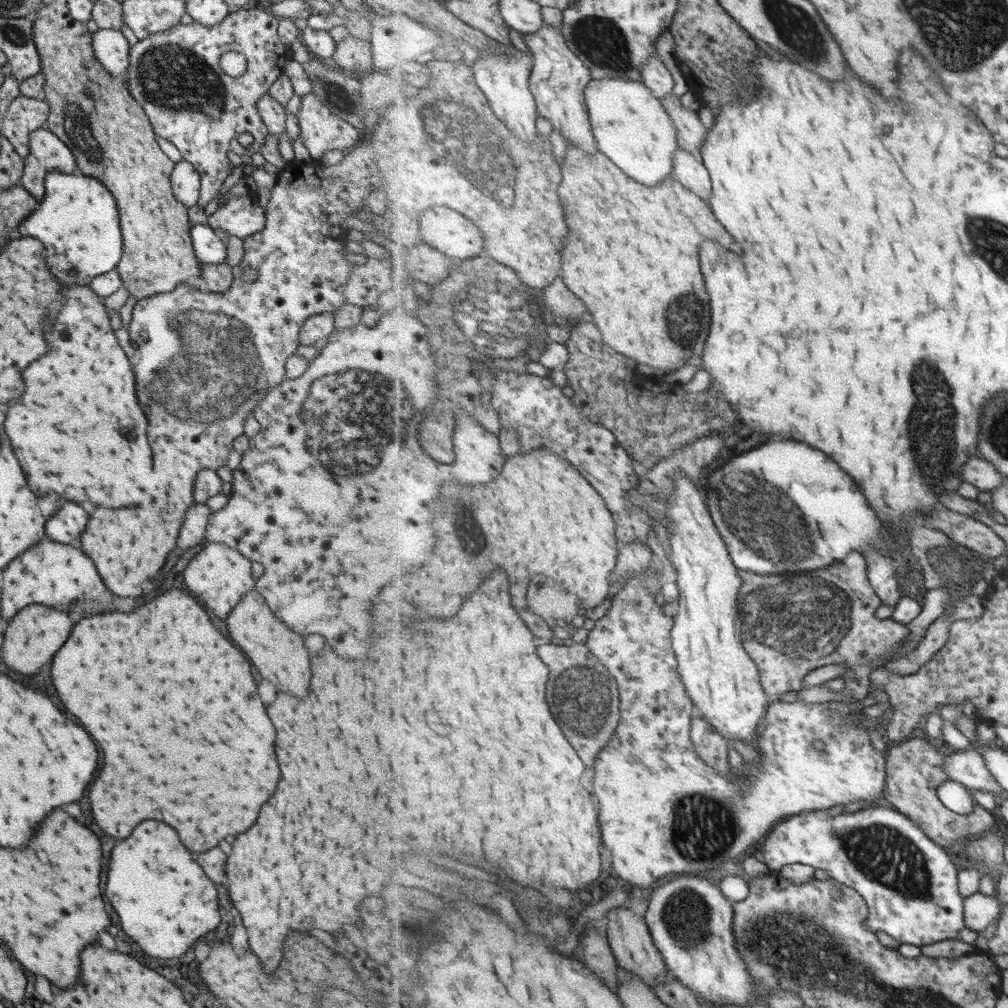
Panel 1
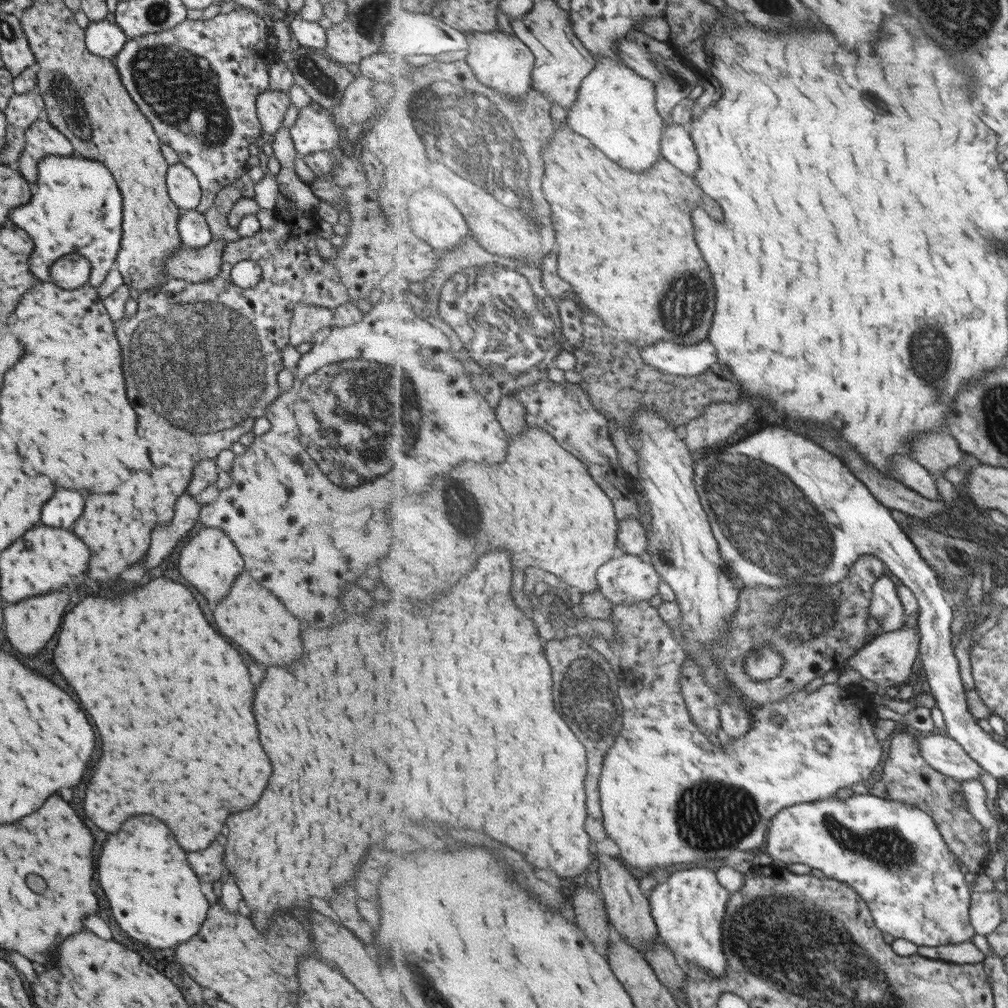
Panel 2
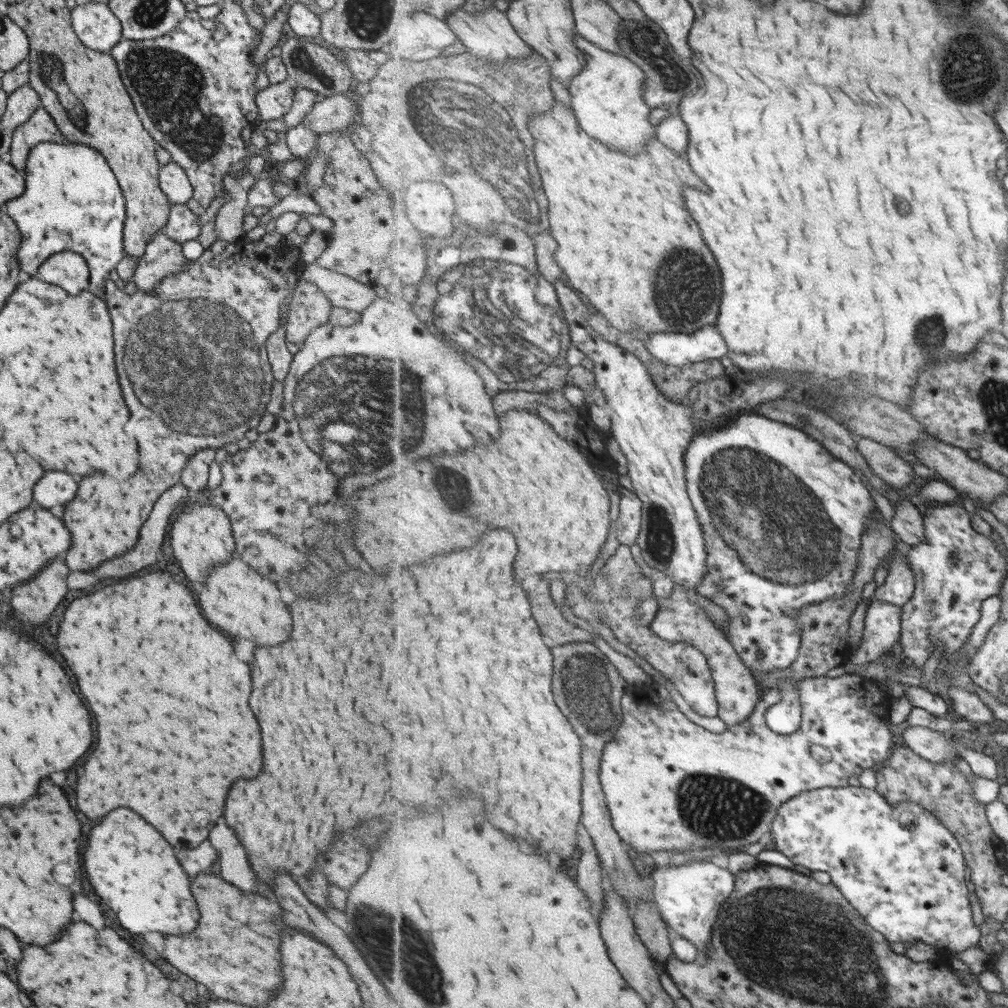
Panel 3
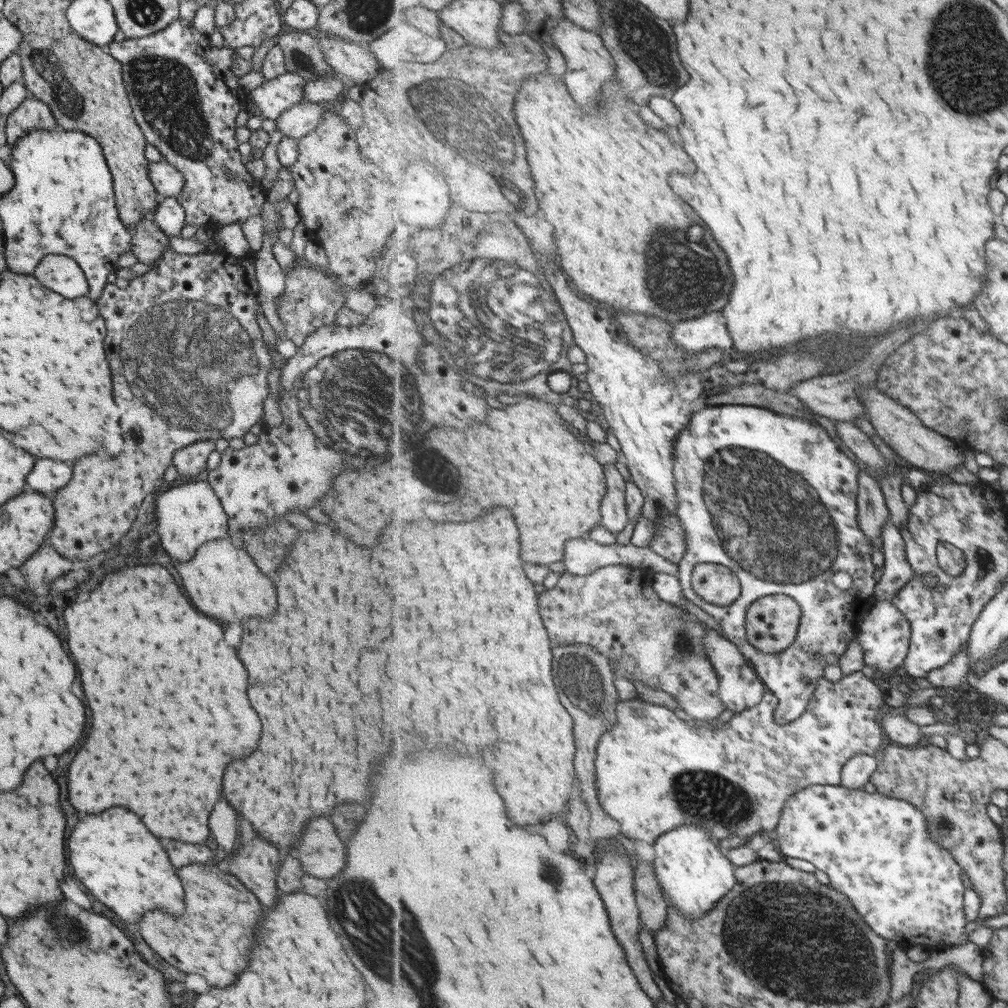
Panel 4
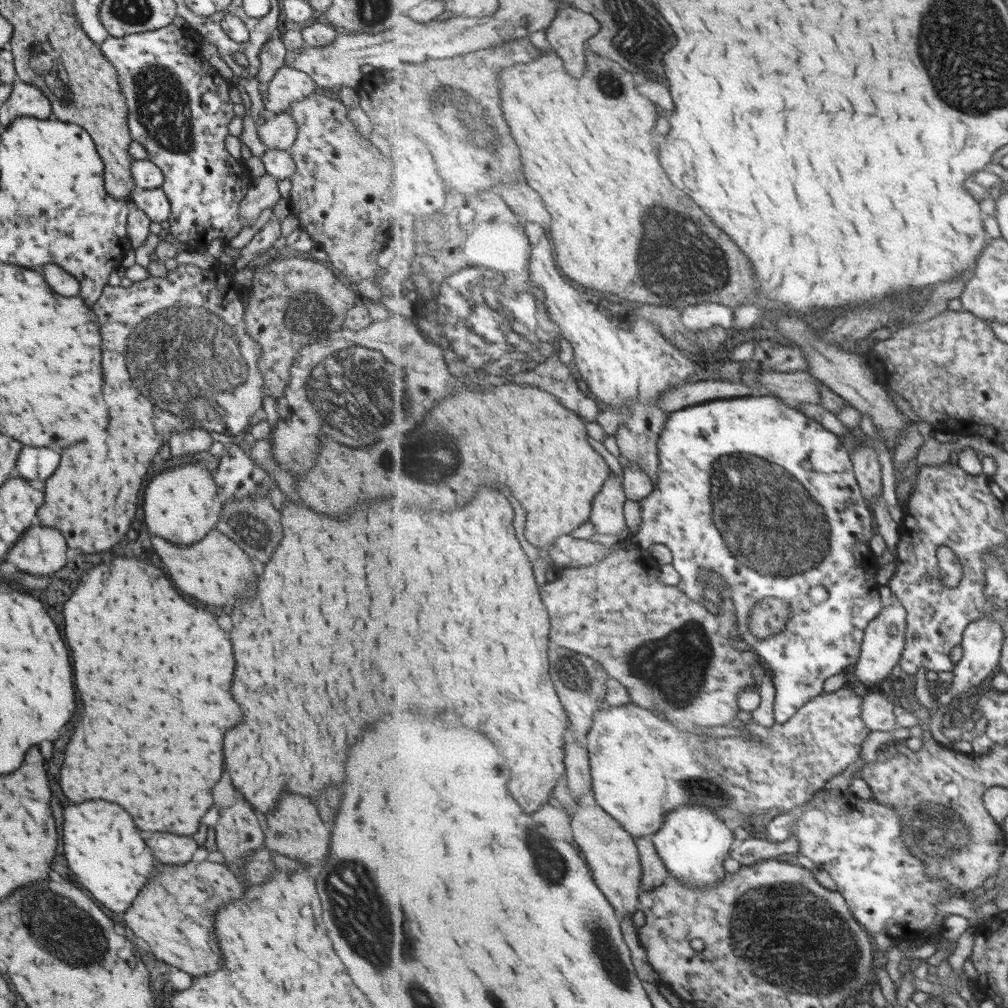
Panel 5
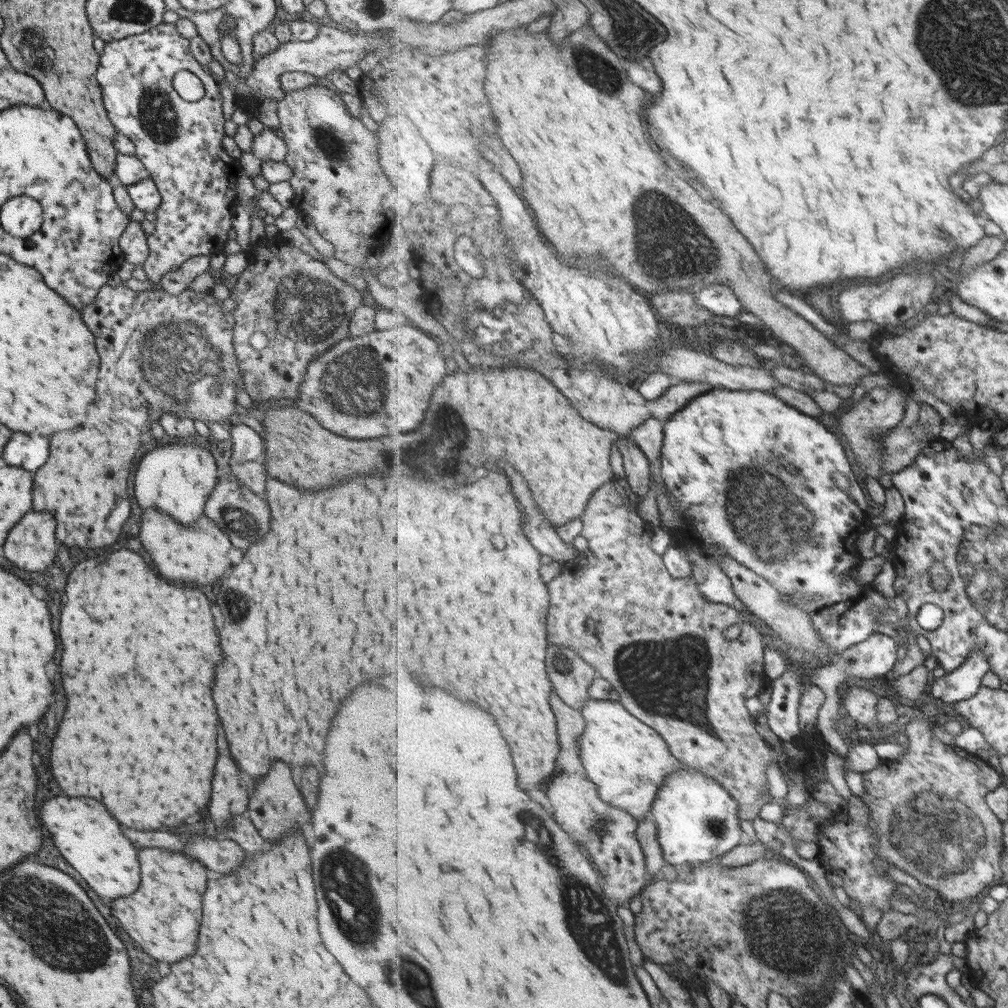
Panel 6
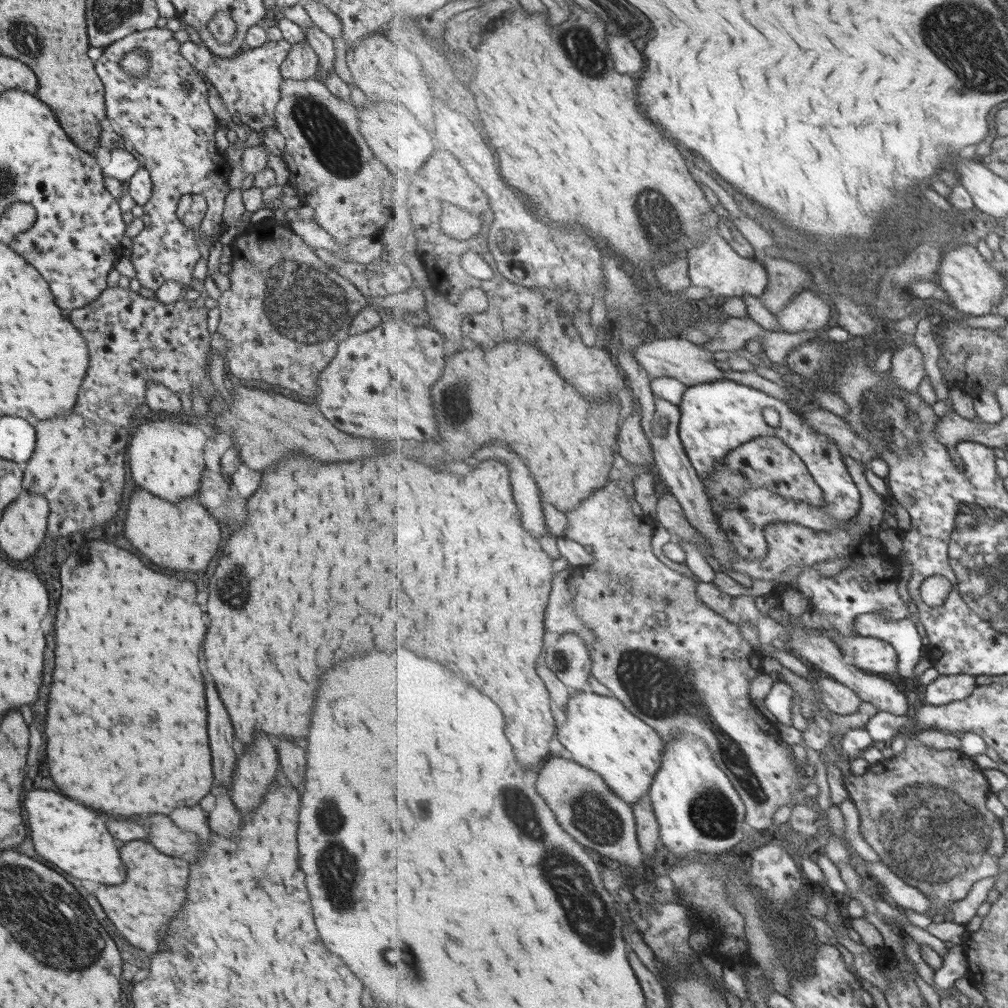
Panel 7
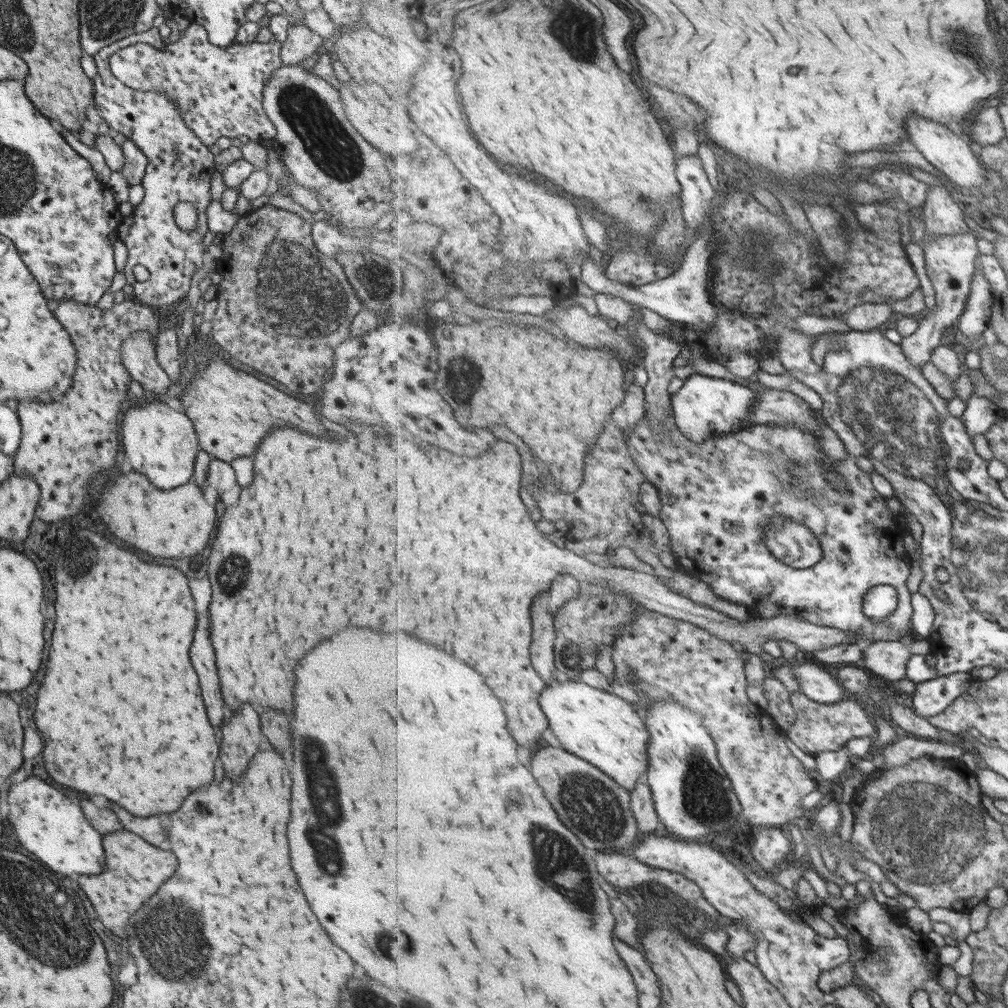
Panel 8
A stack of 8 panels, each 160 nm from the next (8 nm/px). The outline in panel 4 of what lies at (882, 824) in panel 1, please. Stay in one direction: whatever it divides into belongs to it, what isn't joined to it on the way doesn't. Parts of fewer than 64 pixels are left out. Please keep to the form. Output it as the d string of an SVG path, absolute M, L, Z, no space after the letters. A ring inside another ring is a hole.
M813 785L807 788L802 788L797 794L786 804L784 812L782 812L780 825L777 827L774 836L780 845L779 853L783 857L790 856L791 858L801 858L811 862L817 869L828 875L830 885L835 890L846 894L852 901L858 913L868 922L868 925L883 938L887 940L895 940L901 945L903 938L937 938L933 942L905 942L903 947L924 945L929 950L947 949L958 944L965 944L965 926L967 926L967 918L965 918L965 908L963 908L963 894L966 893L963 886L963 869L956 861L952 852L946 846L937 843L928 833L926 816L921 809L911 802L901 800L896 796L889 797L876 791L875 793L865 792L863 788L853 789L847 786L831 786L831 785Z

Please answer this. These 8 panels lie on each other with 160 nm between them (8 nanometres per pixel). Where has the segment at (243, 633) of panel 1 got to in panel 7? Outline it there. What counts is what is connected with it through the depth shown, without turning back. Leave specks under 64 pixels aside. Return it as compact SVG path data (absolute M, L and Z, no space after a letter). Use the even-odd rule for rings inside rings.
M141 487L129 496L125 520L125 538L153 564L175 570L203 570L219 548L219 528L212 514L195 500L179 499L174 503L153 496Z

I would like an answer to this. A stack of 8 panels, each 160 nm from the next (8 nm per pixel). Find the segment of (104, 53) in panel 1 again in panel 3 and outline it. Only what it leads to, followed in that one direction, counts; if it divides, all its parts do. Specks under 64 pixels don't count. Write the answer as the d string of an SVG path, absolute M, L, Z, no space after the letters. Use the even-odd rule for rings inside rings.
M91 1L73 7L70 23L83 46L103 54L111 54L115 44L123 38L118 18L101 2Z

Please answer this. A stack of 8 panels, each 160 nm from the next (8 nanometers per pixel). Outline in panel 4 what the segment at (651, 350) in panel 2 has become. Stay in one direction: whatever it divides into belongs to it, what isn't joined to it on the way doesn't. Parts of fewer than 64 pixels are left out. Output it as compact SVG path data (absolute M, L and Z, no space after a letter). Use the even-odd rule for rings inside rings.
M709 311L675 324L673 338L683 350L698 354L705 348L720 348L723 354L735 348L728 326L719 320L721 311Z

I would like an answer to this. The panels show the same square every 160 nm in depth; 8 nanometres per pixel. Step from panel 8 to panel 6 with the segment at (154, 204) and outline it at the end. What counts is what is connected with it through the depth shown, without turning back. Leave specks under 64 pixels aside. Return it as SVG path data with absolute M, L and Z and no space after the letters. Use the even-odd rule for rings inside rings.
M161 22L141 34L104 43L96 66L96 82L107 118L119 134L135 145L134 155L142 162L160 196L159 206L154 212L154 230L146 235L148 255L139 266L145 272L146 280L153 283L158 283L160 276L183 264L192 255L223 251L237 202L236 178L244 172L238 159L229 157L221 144L224 120L218 80L209 70L189 70L193 62L195 59L189 50L185 50L185 38L177 33L175 25ZM182 70L191 72L200 80L204 88L200 100L185 102L175 93L173 76Z

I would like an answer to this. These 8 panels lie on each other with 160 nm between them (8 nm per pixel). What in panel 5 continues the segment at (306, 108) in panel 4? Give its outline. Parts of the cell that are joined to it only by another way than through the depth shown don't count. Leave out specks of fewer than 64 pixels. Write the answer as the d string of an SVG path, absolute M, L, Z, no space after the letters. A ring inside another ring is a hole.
M279 113L271 120L266 120L263 124L255 127L259 141L267 149L288 150L297 136L296 124L286 113Z

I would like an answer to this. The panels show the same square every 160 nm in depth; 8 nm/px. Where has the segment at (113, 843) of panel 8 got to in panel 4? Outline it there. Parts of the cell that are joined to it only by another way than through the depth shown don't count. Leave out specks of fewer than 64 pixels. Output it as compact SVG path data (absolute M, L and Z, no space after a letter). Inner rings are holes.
M193 863L183 866L177 870L177 878L183 888L185 912L181 916L171 916L161 910L145 912L139 922L139 934L167 964L181 964L177 970L199 974L209 986L229 986L245 968L247 948L253 942L251 928L265 908L231 873L221 872L217 865Z

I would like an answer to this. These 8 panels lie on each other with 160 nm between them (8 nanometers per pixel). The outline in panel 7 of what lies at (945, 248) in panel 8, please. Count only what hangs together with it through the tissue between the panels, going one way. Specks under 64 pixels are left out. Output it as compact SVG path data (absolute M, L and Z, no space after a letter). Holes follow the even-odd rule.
M962 243L944 254L938 268L940 288L949 295L950 304L965 316L983 316L997 313L1004 297L1006 274L997 267L996 261L985 260L977 251L975 244ZM917 344L902 345L892 356L892 383L897 383L902 392L915 394L925 378L925 354Z

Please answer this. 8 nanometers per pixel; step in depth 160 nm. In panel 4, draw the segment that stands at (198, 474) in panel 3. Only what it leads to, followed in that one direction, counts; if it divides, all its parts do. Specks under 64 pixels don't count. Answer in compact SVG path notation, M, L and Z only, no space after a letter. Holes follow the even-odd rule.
M209 439L188 444L174 450L172 465L180 476L190 478L206 468L205 461L213 449L213 441Z

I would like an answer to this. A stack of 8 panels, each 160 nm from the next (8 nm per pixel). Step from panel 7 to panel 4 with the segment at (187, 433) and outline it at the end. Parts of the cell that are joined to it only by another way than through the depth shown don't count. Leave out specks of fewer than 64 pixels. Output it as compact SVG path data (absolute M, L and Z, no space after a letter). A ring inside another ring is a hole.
M188 480L172 486L167 492L161 492L155 498L153 518L161 546L169 556L181 562L189 560L195 554L195 549L204 542L227 536L227 515L207 481Z

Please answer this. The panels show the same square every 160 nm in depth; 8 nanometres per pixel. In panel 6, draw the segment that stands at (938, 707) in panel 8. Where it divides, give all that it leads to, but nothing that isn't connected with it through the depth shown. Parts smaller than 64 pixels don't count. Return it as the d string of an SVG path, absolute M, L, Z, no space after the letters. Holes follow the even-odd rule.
M978 648L969 660L954 671L946 671L942 677L934 679L931 695L944 707L976 697L983 686L984 676L991 671L991 665L982 648Z

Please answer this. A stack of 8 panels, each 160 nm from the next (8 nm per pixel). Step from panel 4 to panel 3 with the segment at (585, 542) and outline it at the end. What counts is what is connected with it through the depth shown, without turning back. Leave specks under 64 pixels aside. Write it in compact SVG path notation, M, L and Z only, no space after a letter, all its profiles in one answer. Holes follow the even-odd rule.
M675 584L672 595L666 600L669 604L660 606L651 625L652 629L665 640L683 641L701 650L708 659L709 666L712 667L712 675L716 682L716 697L720 706L719 718L727 727L740 725L753 714L763 695L763 690L755 680L755 676L751 674L751 669L745 664L726 634L709 620L708 612L699 606L693 592L683 584Z

